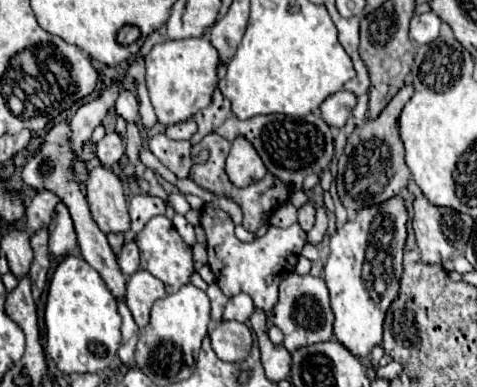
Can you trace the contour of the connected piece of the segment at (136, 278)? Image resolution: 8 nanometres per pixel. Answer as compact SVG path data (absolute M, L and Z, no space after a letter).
M137 270L127 282L127 306L139 328L147 326L151 304L167 296L165 286L159 278L151 276L147 270Z

